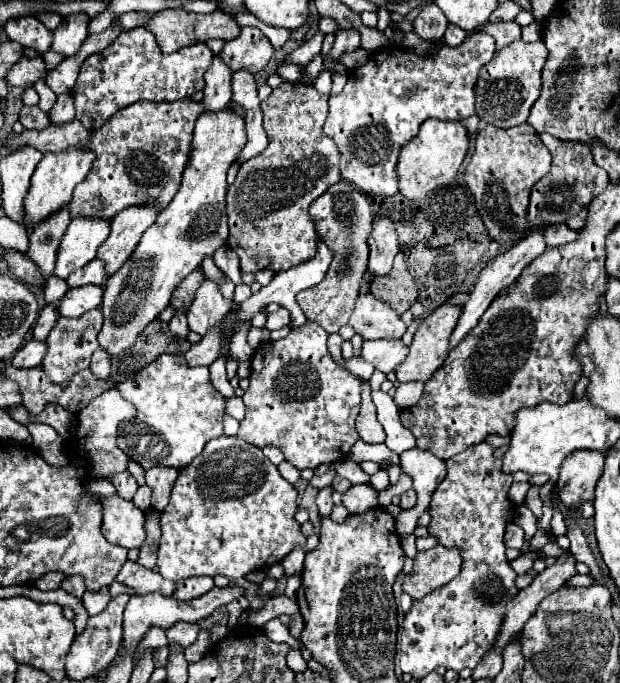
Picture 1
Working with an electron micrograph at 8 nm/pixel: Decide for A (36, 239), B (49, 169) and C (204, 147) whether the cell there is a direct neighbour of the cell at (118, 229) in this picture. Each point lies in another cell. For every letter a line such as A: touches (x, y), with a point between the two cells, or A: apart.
A: apart
B: apart
C: touches (137, 243)

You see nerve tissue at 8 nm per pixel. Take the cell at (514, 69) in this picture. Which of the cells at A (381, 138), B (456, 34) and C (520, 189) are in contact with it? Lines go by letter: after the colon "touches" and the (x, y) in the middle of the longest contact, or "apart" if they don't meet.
A: touches (477, 79)
B: apart
C: touches (504, 127)

